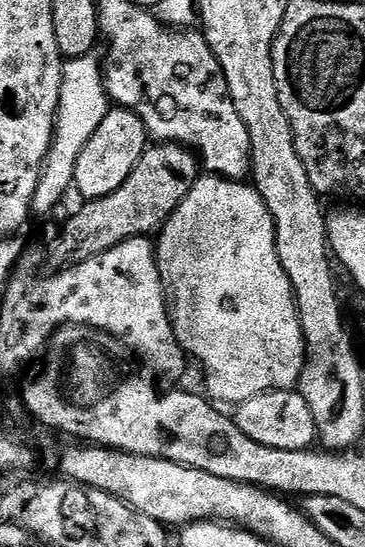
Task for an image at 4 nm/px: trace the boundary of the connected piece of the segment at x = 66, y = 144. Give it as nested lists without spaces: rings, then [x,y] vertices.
[[[88,55],[68,58],[63,63],[65,65],[61,71],[61,81],[59,85],[57,83],[51,146],[47,150],[45,160],[39,166],[39,177],[32,197],[34,210],[47,211],[53,208],[67,189],[69,191],[74,182],[76,159],[109,108],[106,90],[102,88],[101,65],[94,57]]]

